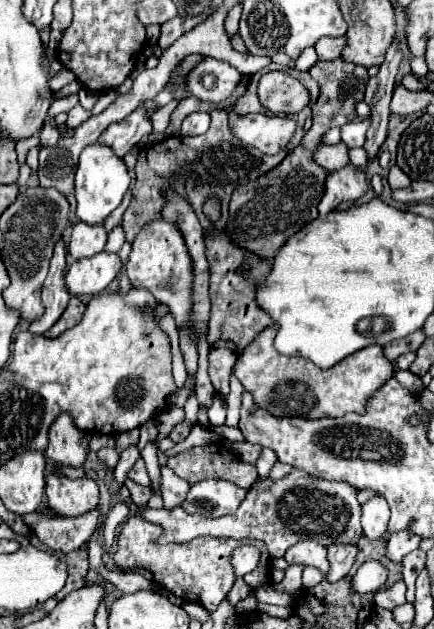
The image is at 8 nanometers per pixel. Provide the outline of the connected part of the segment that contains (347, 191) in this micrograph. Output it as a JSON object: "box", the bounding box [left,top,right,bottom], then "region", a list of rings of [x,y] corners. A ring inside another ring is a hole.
{"box":[318,164,368,216],"region":[[[348,164],[340,170],[328,172],[326,182],[324,182],[324,196],[318,204],[320,216],[326,216],[340,202],[358,200],[360,196],[366,194],[366,190],[368,190],[368,184],[366,184],[364,170],[354,164]]]}

